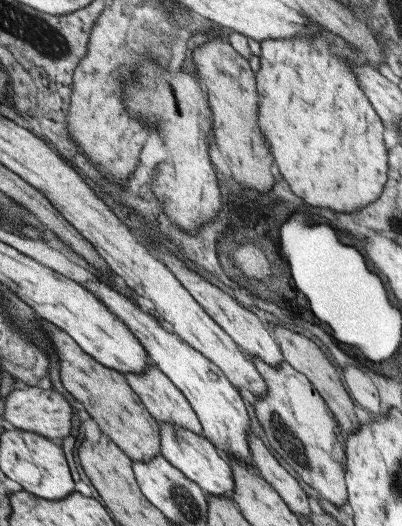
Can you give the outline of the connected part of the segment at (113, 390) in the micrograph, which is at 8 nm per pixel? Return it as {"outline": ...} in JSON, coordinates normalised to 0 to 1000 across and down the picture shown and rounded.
{"outline":[[[104,605],[97,616],[142,663],[152,690],[152,717],[162,736],[216,774],[216,781],[251,808],[256,823],[284,835],[284,840],[338,878],[368,878],[400,863],[398,802],[356,768],[346,751],[323,734],[311,711],[231,683],[192,654],[187,644],[177,643],[177,637],[147,625],[142,618]]]}

